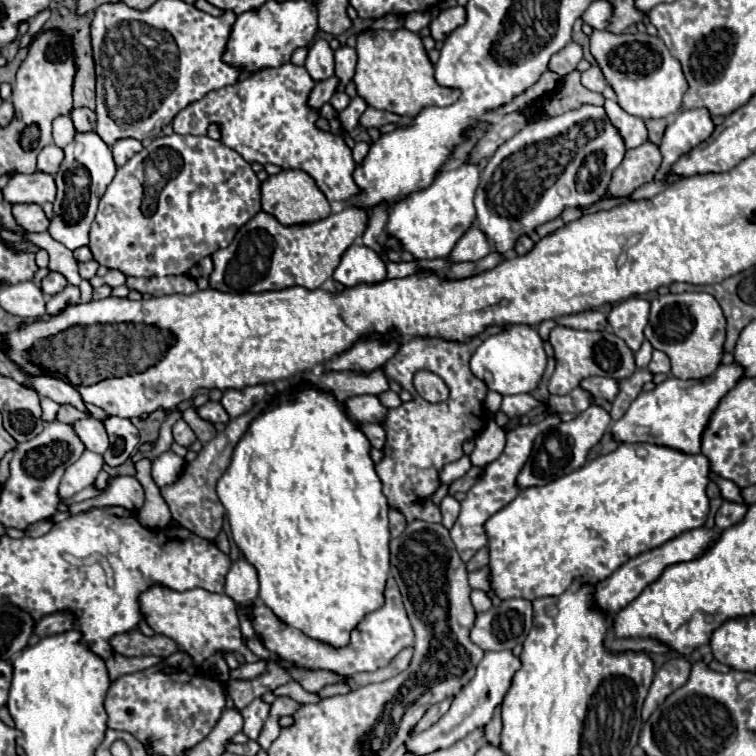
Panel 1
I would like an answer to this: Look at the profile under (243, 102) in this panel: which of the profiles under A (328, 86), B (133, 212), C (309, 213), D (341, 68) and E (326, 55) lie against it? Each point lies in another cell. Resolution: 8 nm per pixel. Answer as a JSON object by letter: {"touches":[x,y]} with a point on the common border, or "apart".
{"A":{"touches":[309,99]},"B":{"touches":[235,151]},"C":{"touches":[311,178]},"D":"apart","E":{"touches":[309,73]}}

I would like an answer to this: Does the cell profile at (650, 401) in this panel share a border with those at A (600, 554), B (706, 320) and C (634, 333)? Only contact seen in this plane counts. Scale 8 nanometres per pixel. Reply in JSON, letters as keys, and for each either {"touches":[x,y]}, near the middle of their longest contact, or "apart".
{"A":{"touches":[660,445]},"B":{"touches":[696,378]},"C":"apart"}

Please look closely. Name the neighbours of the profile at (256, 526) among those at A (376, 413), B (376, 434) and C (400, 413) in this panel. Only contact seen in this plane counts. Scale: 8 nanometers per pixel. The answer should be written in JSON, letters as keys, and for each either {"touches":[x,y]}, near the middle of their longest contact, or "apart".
{"A":{"touches":[352,416]},"B":{"touches":[366,435]},"C":{"touches":[381,485]}}

